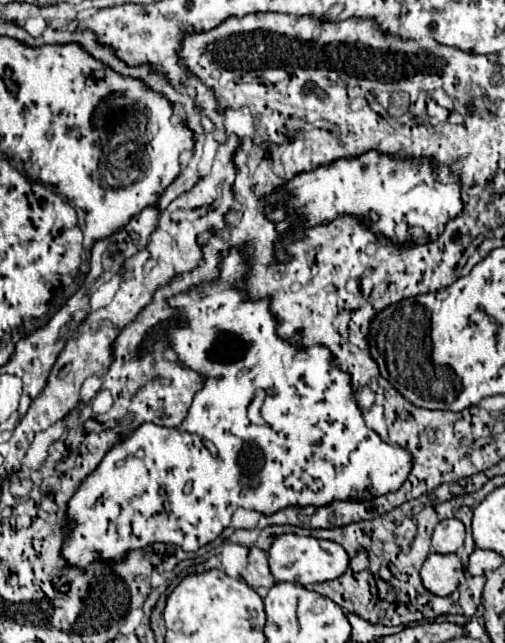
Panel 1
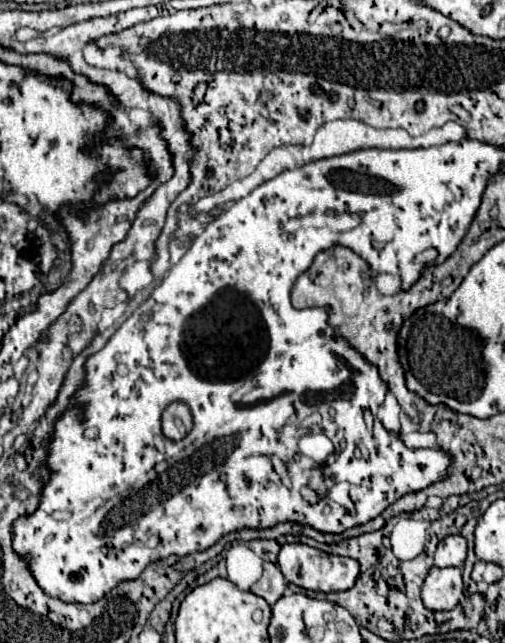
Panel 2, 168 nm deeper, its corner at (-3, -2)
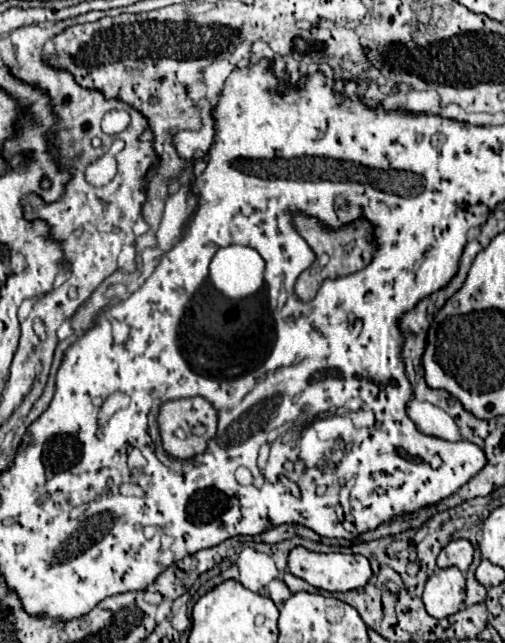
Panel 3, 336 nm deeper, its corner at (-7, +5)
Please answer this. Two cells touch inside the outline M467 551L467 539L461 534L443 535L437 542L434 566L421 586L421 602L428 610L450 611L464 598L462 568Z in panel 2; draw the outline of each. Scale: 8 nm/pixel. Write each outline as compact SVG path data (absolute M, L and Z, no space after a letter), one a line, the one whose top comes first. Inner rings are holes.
M461 534L443 535L434 550L434 566L463 568L467 559L467 539Z
M431 567L421 586L421 602L428 610L450 611L463 596L462 568Z

